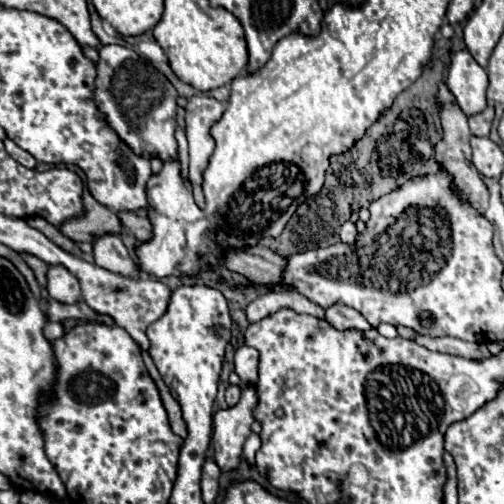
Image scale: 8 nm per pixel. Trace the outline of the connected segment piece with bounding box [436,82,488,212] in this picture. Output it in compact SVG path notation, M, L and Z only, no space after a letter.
M440 82L438 88L438 104L440 104L440 122L442 122L442 130L444 130L444 138L442 142L436 144L436 158L438 162L454 176L454 184L460 188L462 196L470 200L472 206L476 206L480 212L484 212L488 208L488 188L484 186L478 170L472 164L472 152L470 152L470 128L466 122L466 114L458 108L454 94L444 86L444 82Z

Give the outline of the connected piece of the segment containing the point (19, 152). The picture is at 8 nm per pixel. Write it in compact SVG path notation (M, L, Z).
M6 138L4 140L4 146L6 146L6 152L16 160L16 162L20 162L22 166L26 166L26 168L36 168L36 160L26 152L26 150L22 150L20 146L16 146L10 138Z

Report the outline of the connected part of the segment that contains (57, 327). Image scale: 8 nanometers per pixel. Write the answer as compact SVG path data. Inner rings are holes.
M48 321L44 328L44 336L48 341L54 343L64 335L64 326L62 323Z

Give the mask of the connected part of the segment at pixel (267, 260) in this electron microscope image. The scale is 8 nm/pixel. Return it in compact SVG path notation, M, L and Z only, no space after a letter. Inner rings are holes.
M258 244L240 252L228 252L224 266L244 274L252 282L270 282L270 286L274 286L274 282L282 278L282 270L286 270L286 258Z

